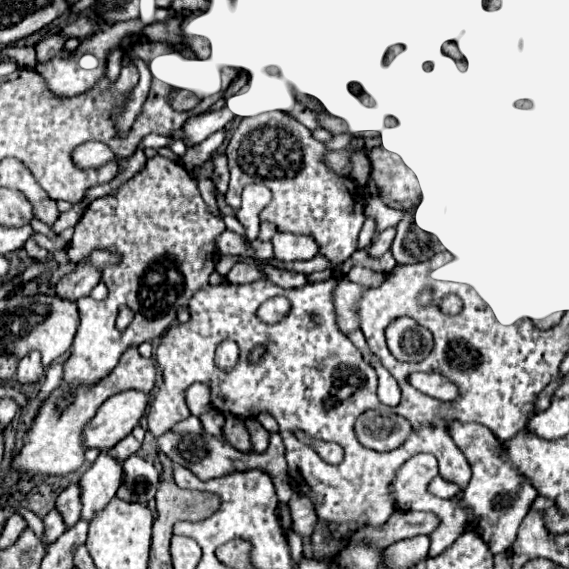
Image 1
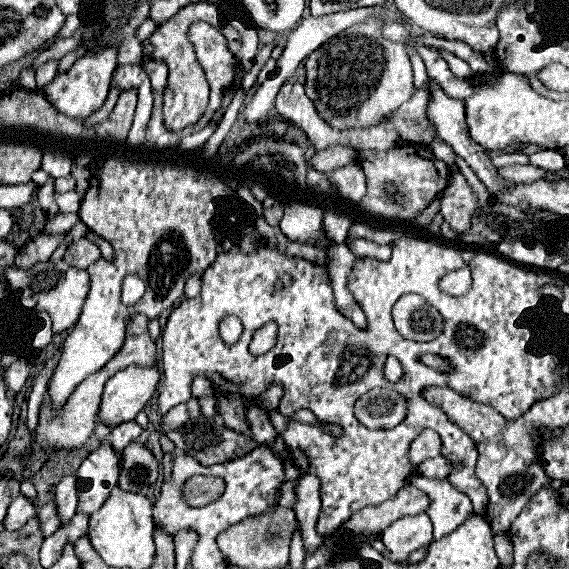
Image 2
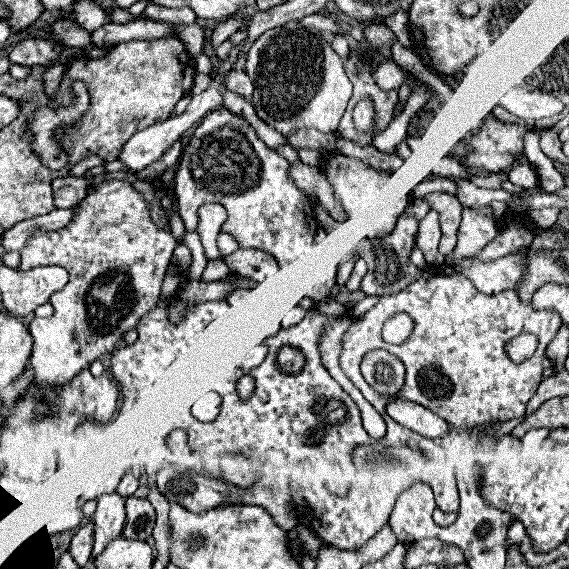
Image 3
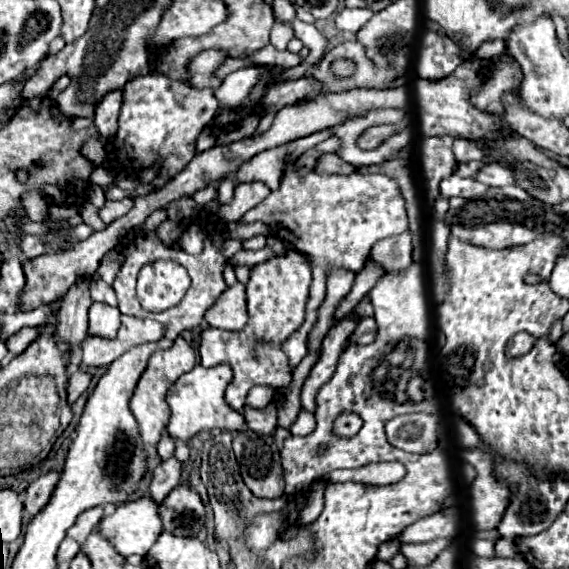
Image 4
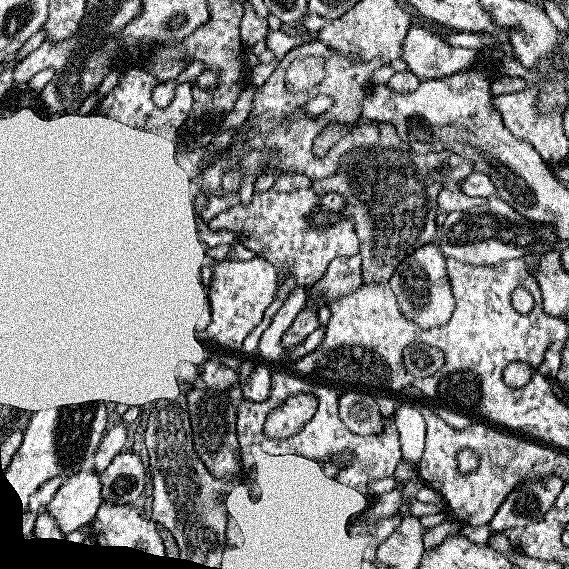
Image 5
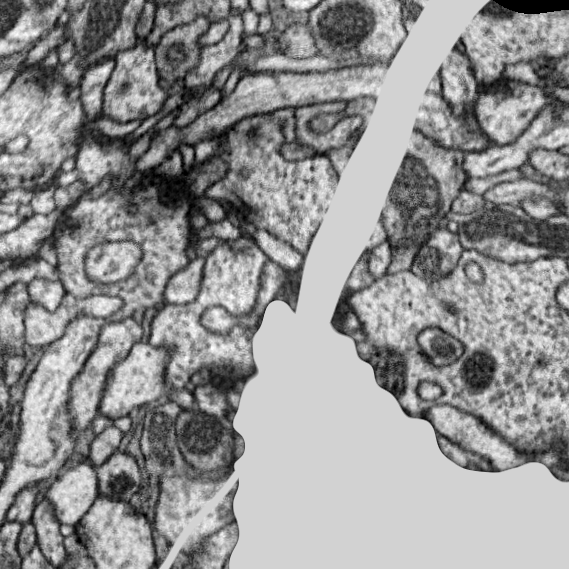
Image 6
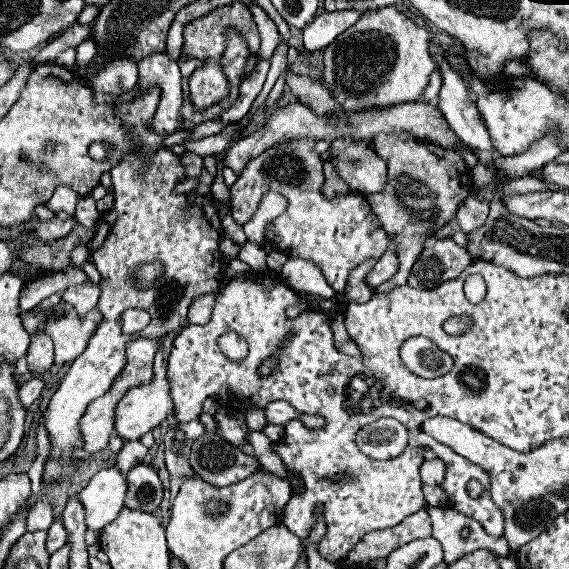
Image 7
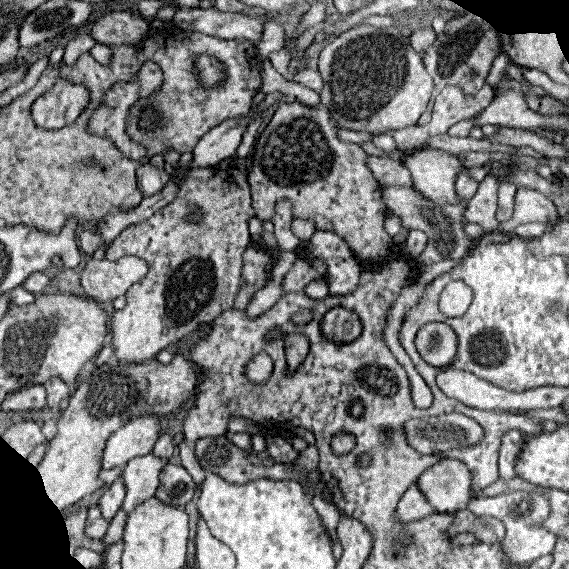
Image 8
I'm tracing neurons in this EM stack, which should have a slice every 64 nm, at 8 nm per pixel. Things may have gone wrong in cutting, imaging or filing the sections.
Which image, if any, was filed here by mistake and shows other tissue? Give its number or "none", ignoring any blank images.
none

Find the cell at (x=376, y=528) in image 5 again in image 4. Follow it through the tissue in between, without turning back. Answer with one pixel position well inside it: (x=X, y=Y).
(x=418, y=554)

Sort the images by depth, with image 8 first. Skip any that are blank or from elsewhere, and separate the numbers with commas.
8, 3, 1, 2, 7, 6, 4, 5

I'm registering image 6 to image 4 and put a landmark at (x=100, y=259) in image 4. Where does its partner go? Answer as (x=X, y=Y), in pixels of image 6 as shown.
(x=43, y=240)

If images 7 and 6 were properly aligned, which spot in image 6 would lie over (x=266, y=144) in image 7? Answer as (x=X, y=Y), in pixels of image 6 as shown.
(x=236, y=110)

